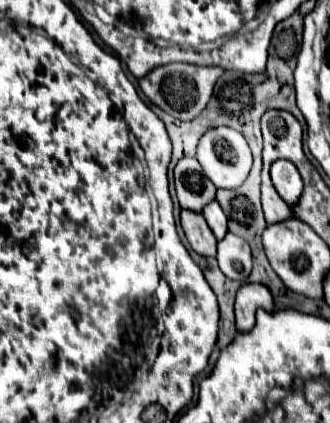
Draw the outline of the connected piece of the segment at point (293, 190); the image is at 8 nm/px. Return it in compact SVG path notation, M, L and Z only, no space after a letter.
M285 159L275 161L271 165L271 179L273 179L273 185L279 191L279 195L289 205L295 205L299 201L299 195L303 191L303 181L301 181L297 167L293 167L293 163L289 163Z

